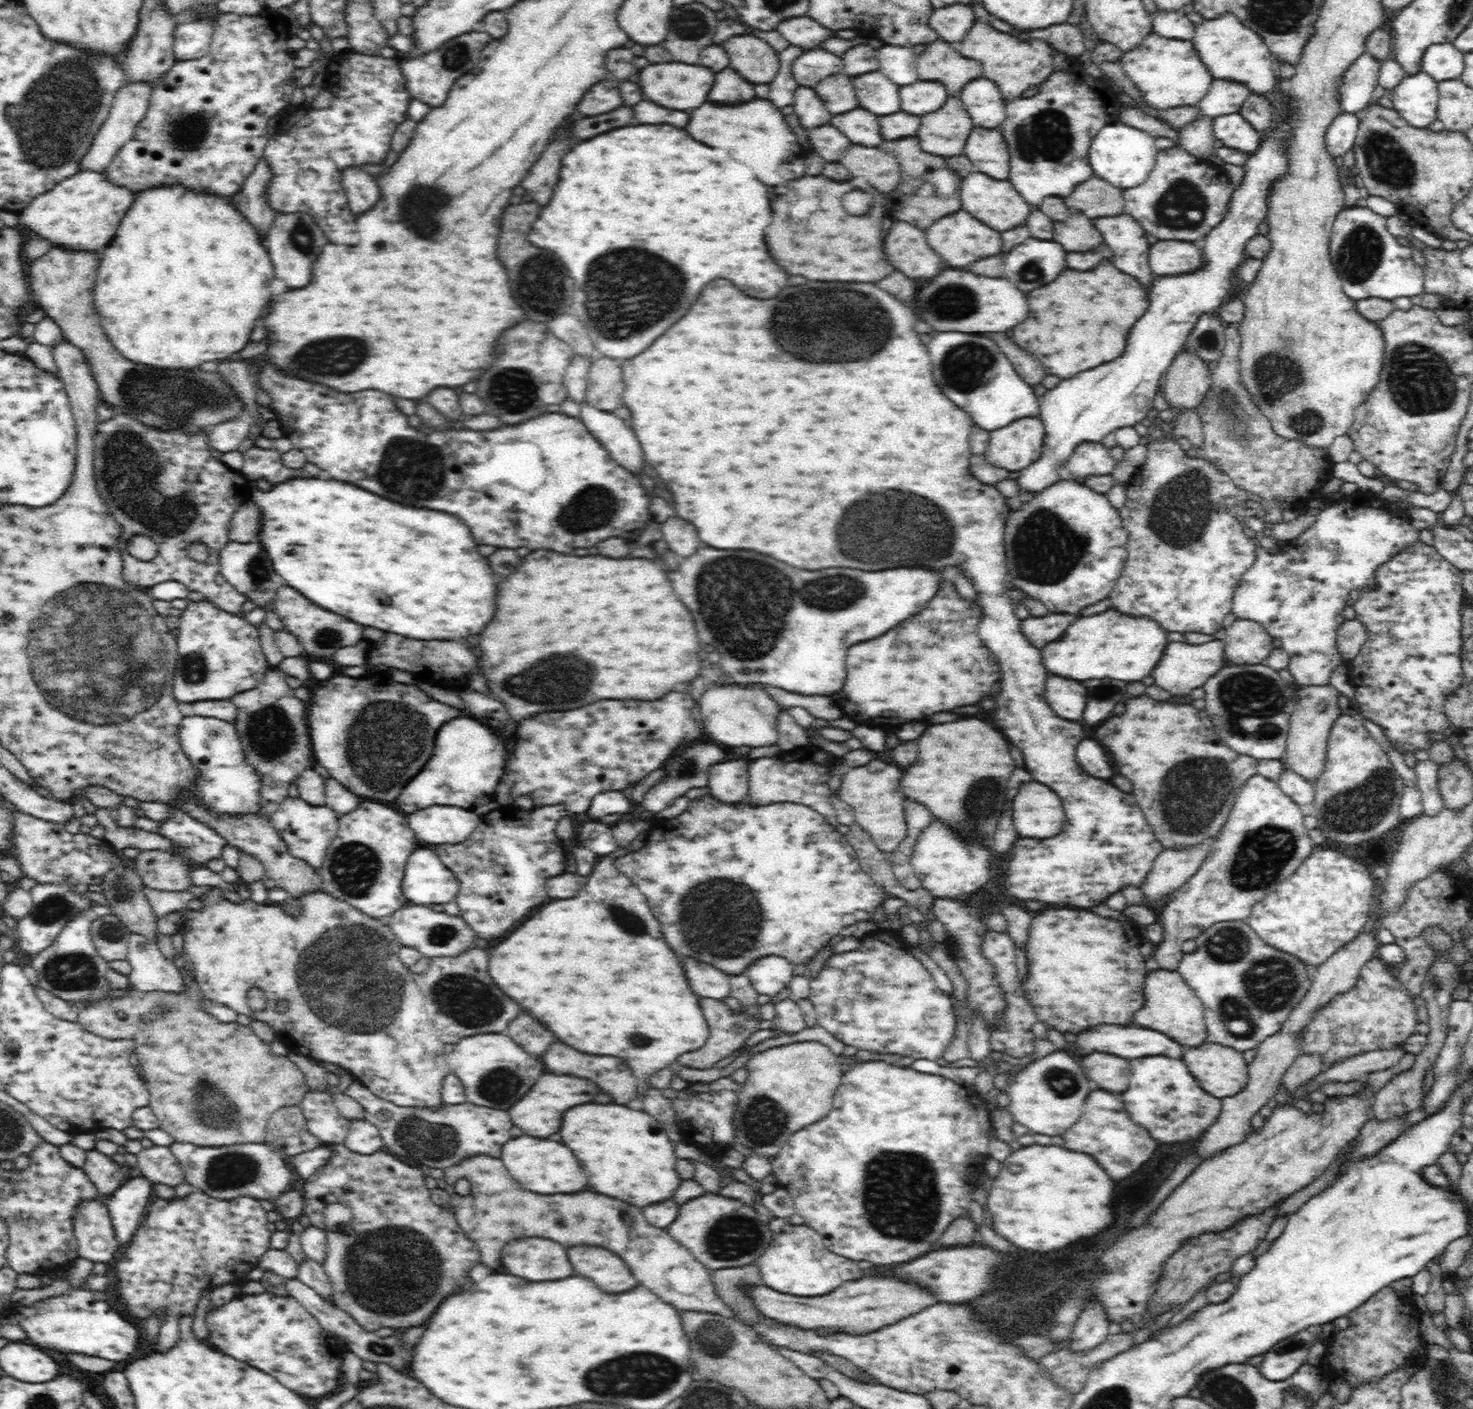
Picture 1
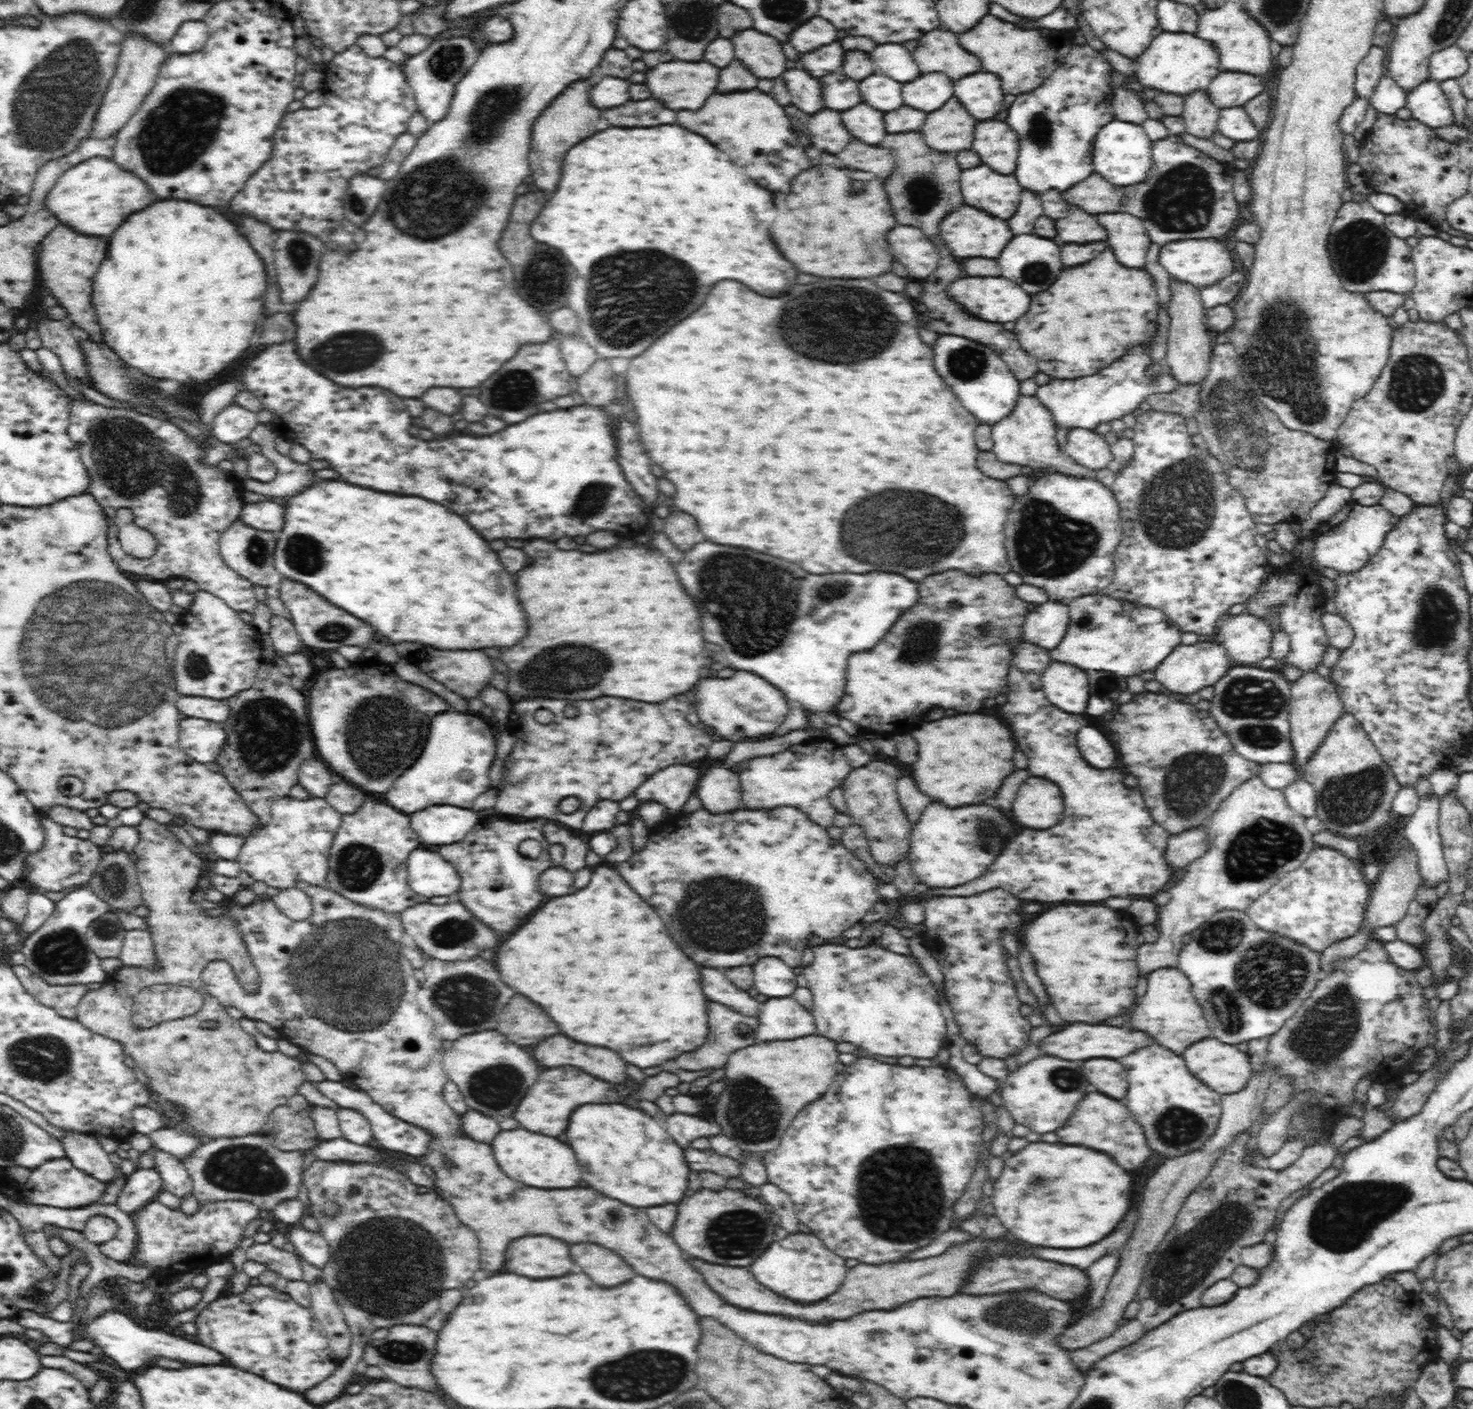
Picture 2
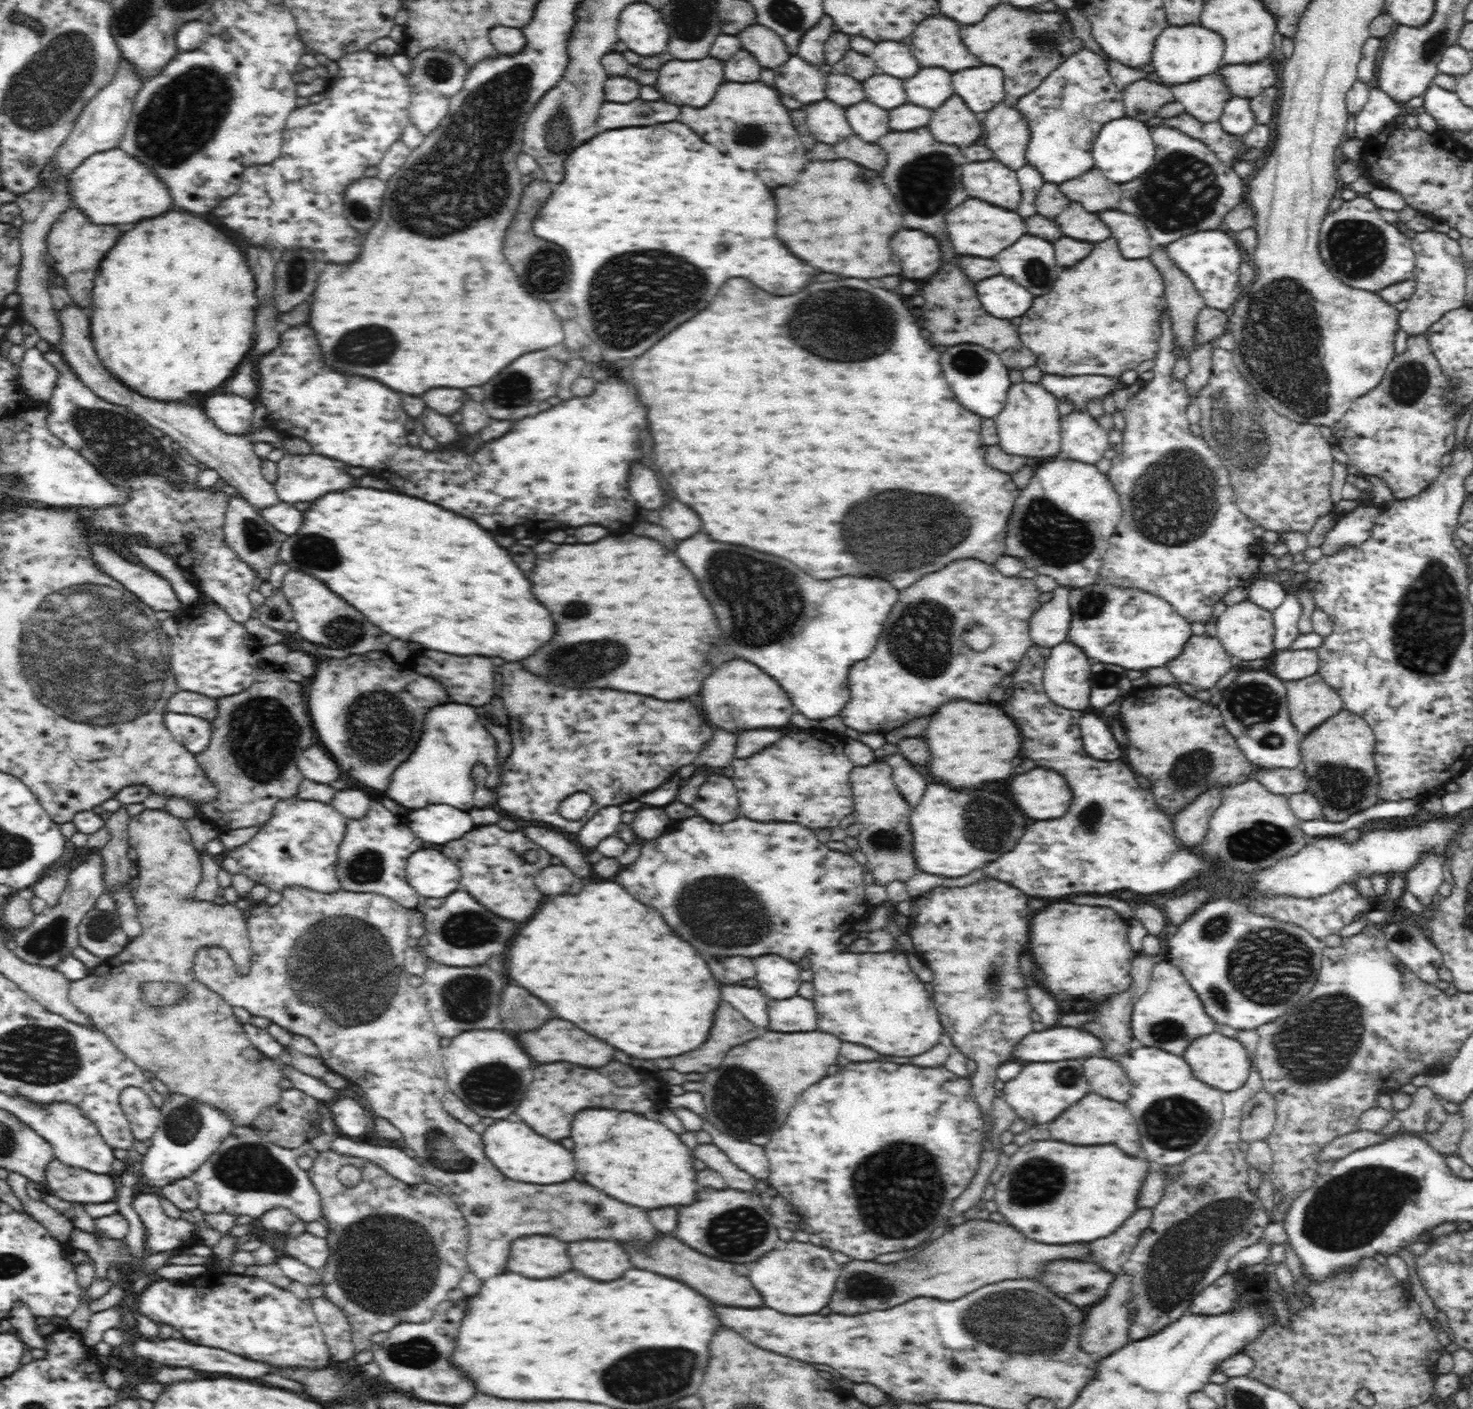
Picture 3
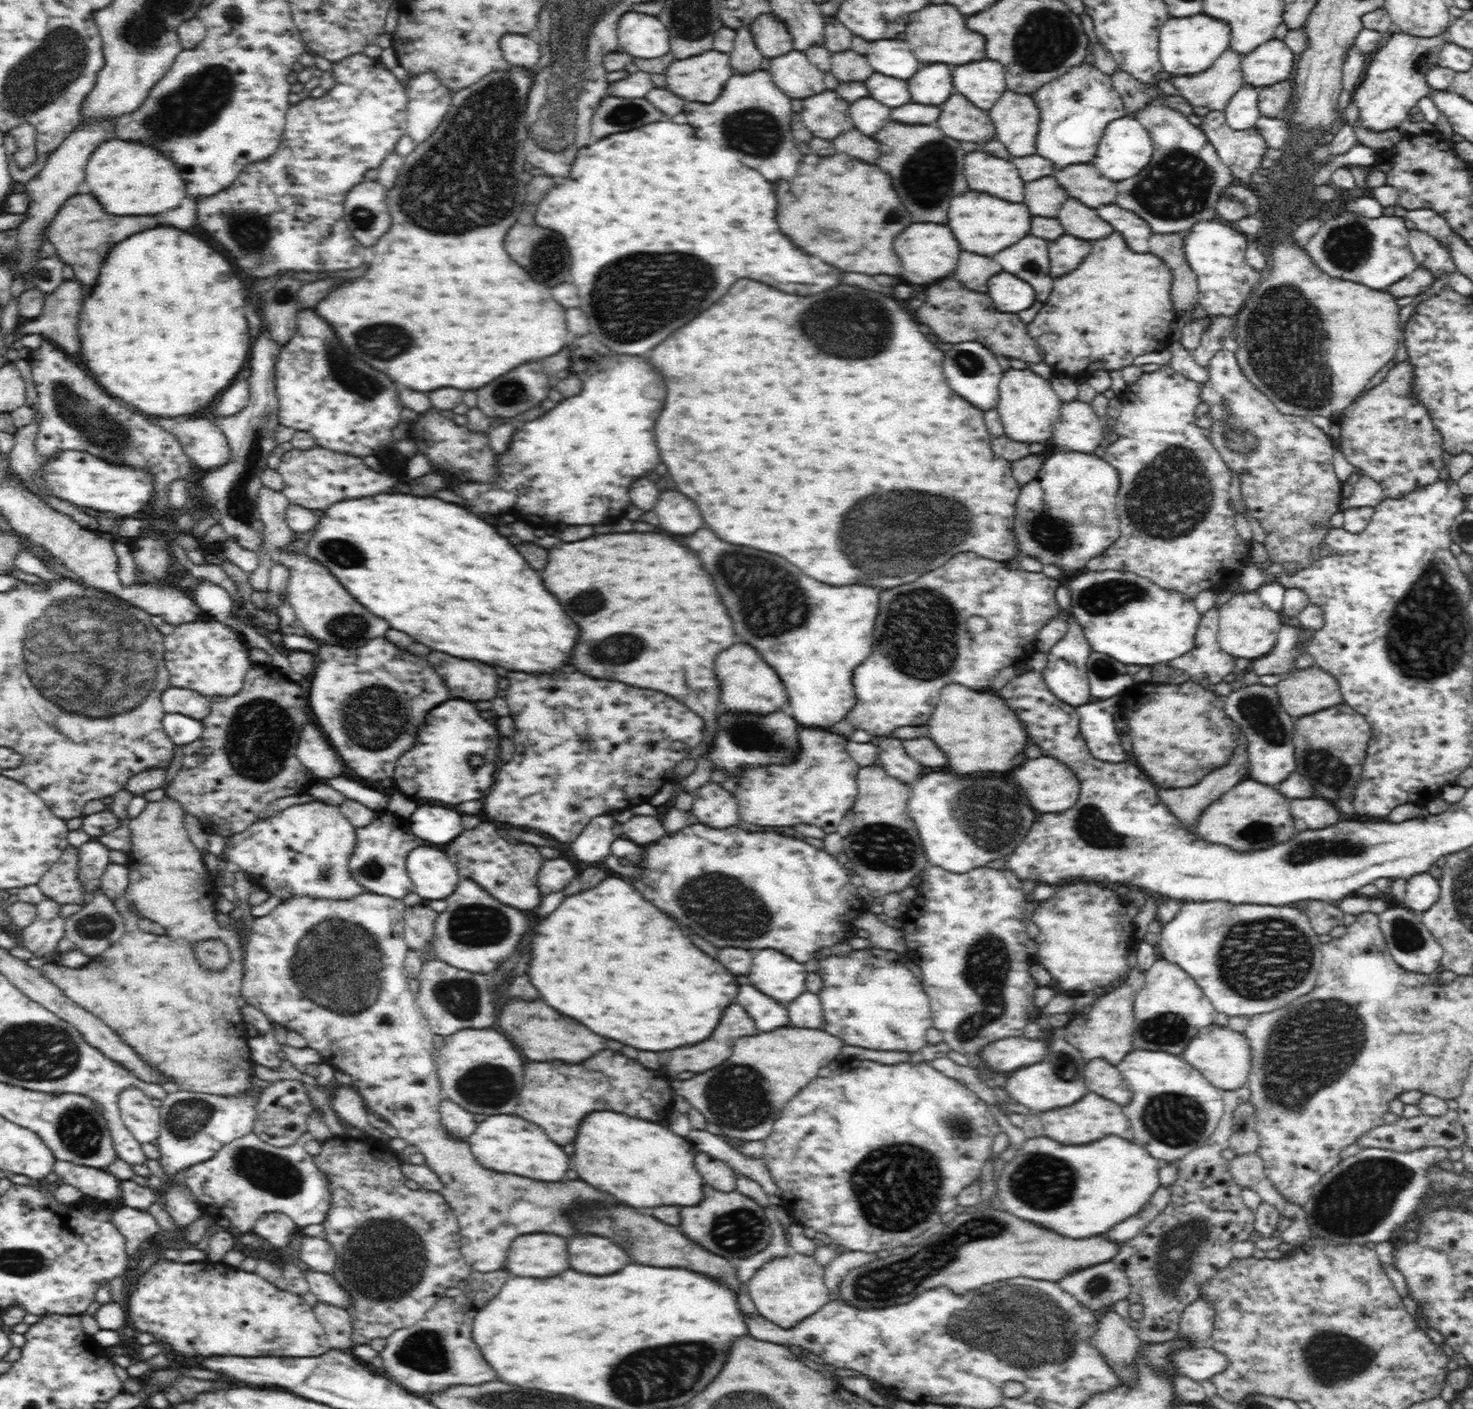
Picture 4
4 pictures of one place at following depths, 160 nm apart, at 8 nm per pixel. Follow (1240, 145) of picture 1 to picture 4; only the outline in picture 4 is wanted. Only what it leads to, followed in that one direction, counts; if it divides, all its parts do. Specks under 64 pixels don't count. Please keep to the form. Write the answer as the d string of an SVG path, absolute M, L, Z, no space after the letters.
M1244 84L1228 101L1223 114L1226 115L1227 126L1235 131L1250 130L1261 116L1258 108L1258 89Z

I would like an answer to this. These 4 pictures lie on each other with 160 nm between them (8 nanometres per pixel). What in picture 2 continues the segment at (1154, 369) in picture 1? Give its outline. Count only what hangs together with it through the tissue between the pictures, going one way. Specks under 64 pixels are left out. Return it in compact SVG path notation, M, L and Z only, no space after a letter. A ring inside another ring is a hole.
M1136 348L1132 350L1130 354L1126 354L1122 360L1114 362L1104 368L1099 369L1098 372L1092 373L1090 376L1085 377L1074 377L1072 379L1051 379L1047 384L1040 385L1035 398L1038 398L1038 402L1042 403L1042 406L1050 410L1052 414L1052 419L1054 419L1054 424L1058 426L1064 426L1064 428L1083 429L1083 430L1094 430L1096 424L1100 422L1108 422L1110 416L1112 418L1120 418L1122 414L1126 412L1132 412L1134 408L1138 408L1140 402L1144 402L1148 394L1155 393L1169 393L1178 387L1179 382L1171 374L1160 374L1153 380L1148 380L1144 376L1144 370L1150 366L1150 352L1142 350L1142 348ZM1150 384L1154 384L1154 392L1140 392L1142 388L1146 388Z

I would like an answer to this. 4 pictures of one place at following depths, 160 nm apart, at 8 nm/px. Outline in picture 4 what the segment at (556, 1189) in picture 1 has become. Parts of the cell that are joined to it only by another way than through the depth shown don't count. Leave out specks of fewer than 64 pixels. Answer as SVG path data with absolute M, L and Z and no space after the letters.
M487 1115L485 1120L477 1122L476 1130L468 1137L468 1141L473 1155L486 1169L507 1175L518 1174L542 1182L558 1182L568 1172L568 1156L564 1150L548 1140L542 1128L518 1116Z

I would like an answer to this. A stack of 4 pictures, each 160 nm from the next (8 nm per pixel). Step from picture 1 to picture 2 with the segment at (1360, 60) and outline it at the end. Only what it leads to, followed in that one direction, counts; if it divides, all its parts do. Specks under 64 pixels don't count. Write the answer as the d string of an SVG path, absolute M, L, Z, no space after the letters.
M1373 44L1367 55L1360 61L1356 71L1356 95L1370 100L1375 86L1386 74L1386 51L1386 48Z

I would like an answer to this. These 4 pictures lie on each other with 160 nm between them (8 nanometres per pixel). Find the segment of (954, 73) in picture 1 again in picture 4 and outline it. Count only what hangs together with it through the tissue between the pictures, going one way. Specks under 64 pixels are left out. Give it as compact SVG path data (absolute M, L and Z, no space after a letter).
M930 2L928 6L921 8L909 18L906 30L906 42L908 48L916 54L920 62L944 62L944 64L968 64L968 60L984 60L986 48L982 48L982 40L974 36L966 28L966 17L958 8L949 6L946 2L936 4Z

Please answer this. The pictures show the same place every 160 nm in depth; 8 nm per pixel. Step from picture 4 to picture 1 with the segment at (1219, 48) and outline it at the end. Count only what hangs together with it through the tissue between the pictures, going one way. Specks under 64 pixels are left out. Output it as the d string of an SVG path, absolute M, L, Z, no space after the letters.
M1152 32L1119 60L1127 77L1138 87L1147 105L1158 110L1196 106L1210 90L1213 78L1202 64L1191 40L1164 38Z

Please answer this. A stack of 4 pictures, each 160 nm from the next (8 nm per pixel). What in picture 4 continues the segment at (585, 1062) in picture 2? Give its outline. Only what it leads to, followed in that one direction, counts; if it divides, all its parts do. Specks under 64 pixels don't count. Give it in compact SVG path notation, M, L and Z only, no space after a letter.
M508 1000L508 1004L502 1008L502 1020L498 1020L498 1028L518 1044L518 1050L536 1062L560 1058L564 1062L582 1062L590 1058L594 1052L606 1048L606 1040L594 1032L590 1032L586 1026L578 1024L578 1020L558 1014L554 1008L544 1004L542 1000Z

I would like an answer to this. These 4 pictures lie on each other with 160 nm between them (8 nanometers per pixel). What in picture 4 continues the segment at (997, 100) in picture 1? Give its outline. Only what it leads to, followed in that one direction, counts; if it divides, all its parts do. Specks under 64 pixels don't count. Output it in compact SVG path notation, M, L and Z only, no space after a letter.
M980 60L978 64L964 64L952 72L954 90L964 94L972 104L982 110L990 110L998 96L1006 90L1004 68L992 60Z

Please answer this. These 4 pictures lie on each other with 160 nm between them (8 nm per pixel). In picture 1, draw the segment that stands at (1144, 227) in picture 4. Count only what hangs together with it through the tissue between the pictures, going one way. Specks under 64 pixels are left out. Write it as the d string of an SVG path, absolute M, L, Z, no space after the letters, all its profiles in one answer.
M1108 216L1106 220L1094 220L1094 226L1102 232L1104 242L1114 250L1114 264L1122 272L1136 276L1144 286L1158 276L1150 276L1146 232L1132 216Z

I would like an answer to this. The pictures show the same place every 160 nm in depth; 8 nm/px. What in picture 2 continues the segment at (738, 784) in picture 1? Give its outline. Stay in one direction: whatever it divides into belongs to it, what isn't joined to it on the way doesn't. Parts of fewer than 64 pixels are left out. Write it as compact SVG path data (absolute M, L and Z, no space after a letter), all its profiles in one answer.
M710 768L700 778L696 794L706 810L714 814L732 812L744 808L738 784L738 773L728 768Z

